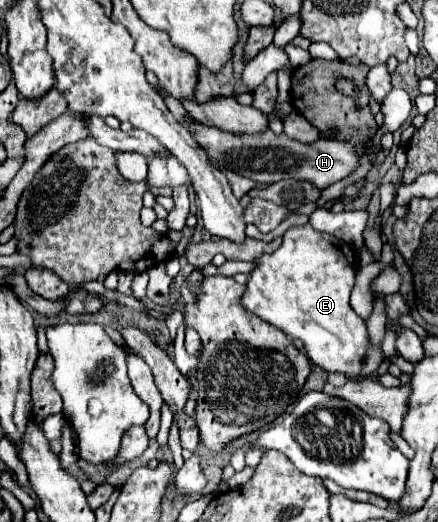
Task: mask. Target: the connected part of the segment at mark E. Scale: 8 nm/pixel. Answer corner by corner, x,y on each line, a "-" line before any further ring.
310,225
294,227
284,235
284,241
278,251
270,255
262,255
258,267
248,275
244,307
264,321
282,329
288,337
300,339
308,351
308,357
314,365
324,369
326,373
342,373
348,379
358,379
360,369
370,347
370,337
366,329
366,321
358,317
350,307
350,291
354,287
356,267
354,267
354,251
350,245
328,233
318,233

